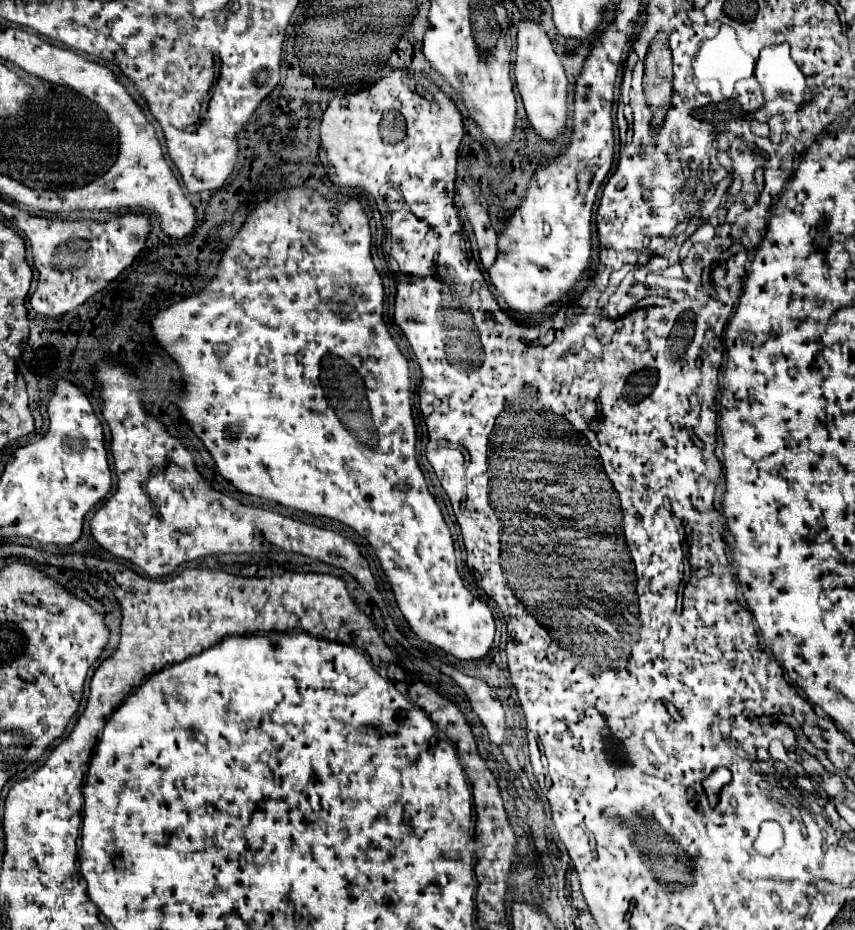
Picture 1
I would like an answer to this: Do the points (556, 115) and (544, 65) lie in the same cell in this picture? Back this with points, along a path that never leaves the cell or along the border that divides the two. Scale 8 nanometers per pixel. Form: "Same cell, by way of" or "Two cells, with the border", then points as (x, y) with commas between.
Same cell, by way of (555, 108)

